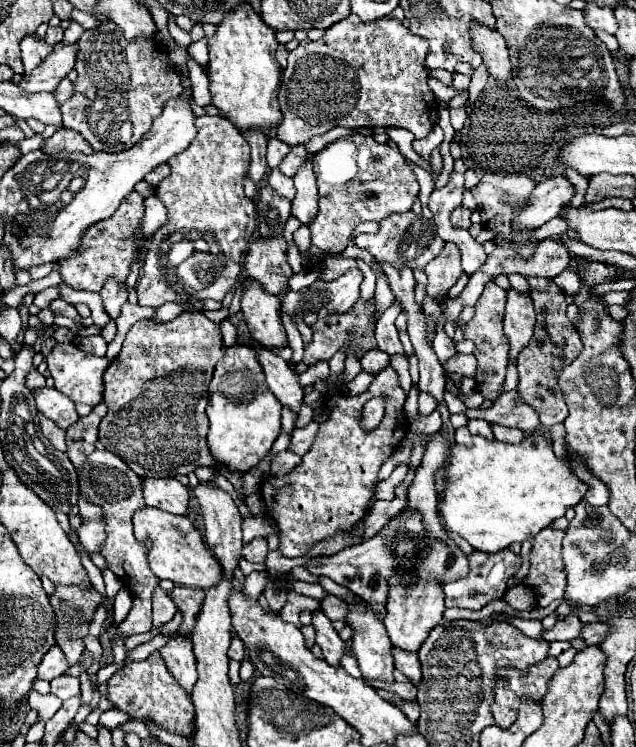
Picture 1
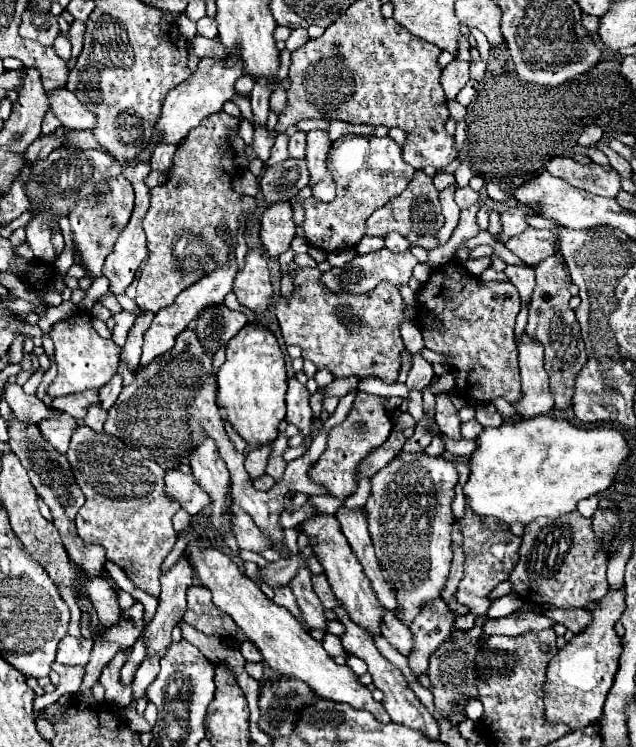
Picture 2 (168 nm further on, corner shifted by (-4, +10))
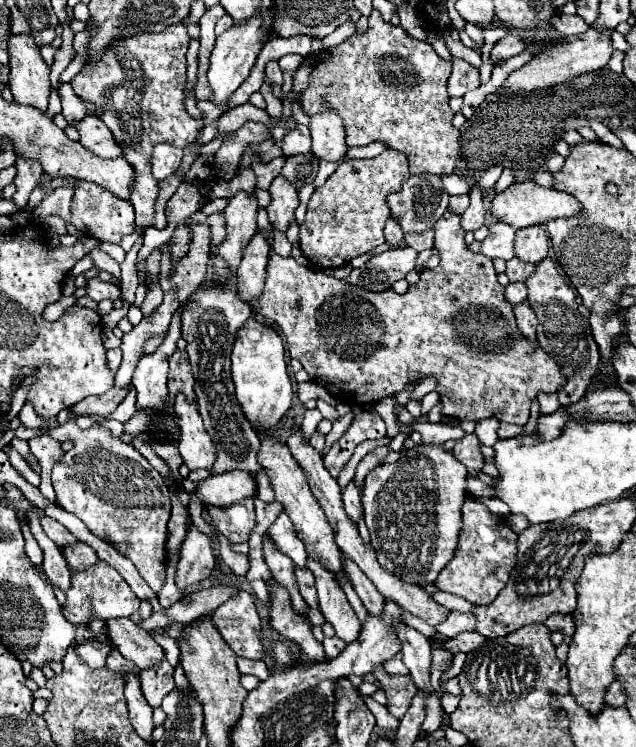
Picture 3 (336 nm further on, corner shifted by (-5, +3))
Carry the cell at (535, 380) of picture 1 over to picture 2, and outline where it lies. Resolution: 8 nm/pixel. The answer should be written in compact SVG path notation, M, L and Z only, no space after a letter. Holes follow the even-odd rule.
M551 256L535 266L535 290L533 298L529 302L529 322L527 322L527 336L533 340L539 340L545 348L545 370L549 374L549 388L555 398L555 410L567 410L571 408L571 396L573 396L573 378L581 370L581 366L587 362L585 346L581 340L579 322L575 320L575 312L569 308L569 286L571 278L567 272L565 262L561 262L557 256Z

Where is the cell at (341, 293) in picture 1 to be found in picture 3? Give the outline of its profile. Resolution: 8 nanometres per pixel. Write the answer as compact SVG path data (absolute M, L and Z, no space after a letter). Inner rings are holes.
M412 247L380 253L372 257L364 267L354 269L346 281L370 291L386 291L394 281L404 279L406 273L416 267L416 257L418 251Z

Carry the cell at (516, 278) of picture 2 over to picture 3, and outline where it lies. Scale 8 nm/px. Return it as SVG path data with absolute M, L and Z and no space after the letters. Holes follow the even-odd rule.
M512 257L510 261L506 261L506 271L508 279L514 283L514 281L526 281L532 273L534 273L534 265L532 263L524 263L522 259L518 257Z

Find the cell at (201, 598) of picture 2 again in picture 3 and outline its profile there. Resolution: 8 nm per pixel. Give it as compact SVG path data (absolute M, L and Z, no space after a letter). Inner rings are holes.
M238 591L212 613L212 621L218 627L224 641L238 657L266 659L268 649L262 639L262 623L254 605L254 597L246 591Z

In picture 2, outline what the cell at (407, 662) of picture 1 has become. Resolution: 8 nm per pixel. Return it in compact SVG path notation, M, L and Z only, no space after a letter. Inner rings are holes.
M385 612L383 616L383 636L387 638L387 642L391 646L395 646L403 656L411 654L411 646L413 646L413 634L411 630L401 624L393 612Z

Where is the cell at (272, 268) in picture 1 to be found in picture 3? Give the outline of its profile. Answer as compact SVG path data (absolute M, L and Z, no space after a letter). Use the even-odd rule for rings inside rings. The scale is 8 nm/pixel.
M278 175L270 185L270 195L272 195L272 203L266 211L274 225L274 231L286 231L290 225L290 219L294 217L296 207L300 205L298 191L296 187L292 187L290 181Z

